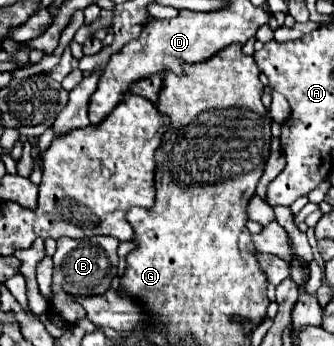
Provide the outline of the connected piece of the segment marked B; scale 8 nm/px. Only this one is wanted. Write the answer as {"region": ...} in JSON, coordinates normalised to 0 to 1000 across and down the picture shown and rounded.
{"region":[[[278,682],[278,688],[177,688],[171,728],[159,740],[159,861],[153,902],[177,913],[195,936],[231,936],[254,902],[243,884],[201,884],[201,873],[225,873],[243,855],[296,855],[332,832],[332,809],[350,798],[350,711],[356,699],[326,682]]]}

